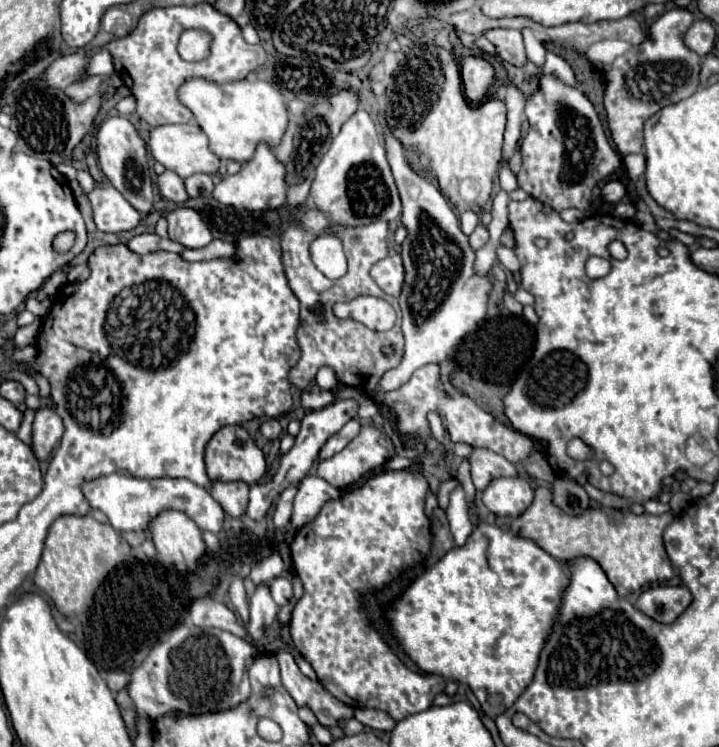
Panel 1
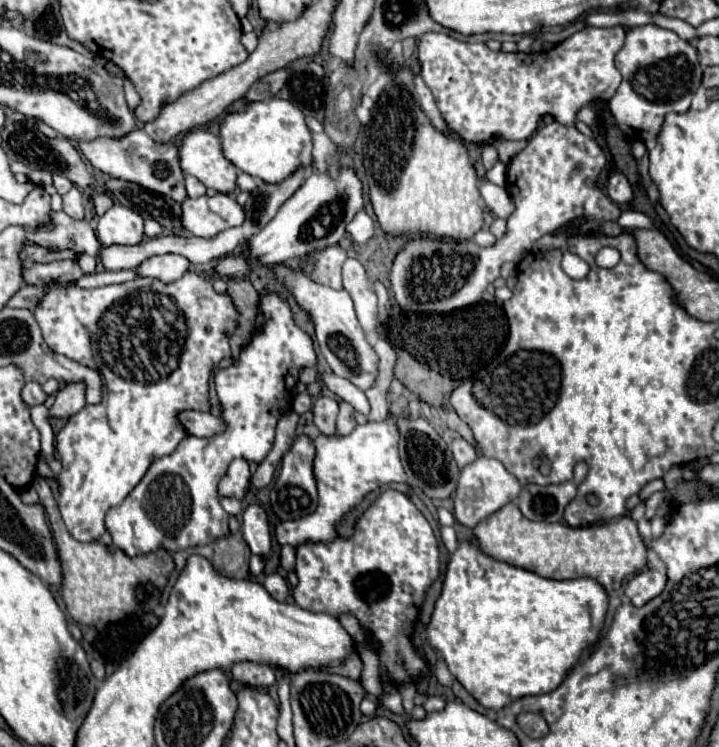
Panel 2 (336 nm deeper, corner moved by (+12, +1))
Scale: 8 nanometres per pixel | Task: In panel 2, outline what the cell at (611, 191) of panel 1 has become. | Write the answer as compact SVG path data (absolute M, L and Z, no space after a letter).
M614 172L610 176L606 190L608 190L610 200L614 200L616 204L626 204L632 200L632 188L630 188L630 184L622 172Z

